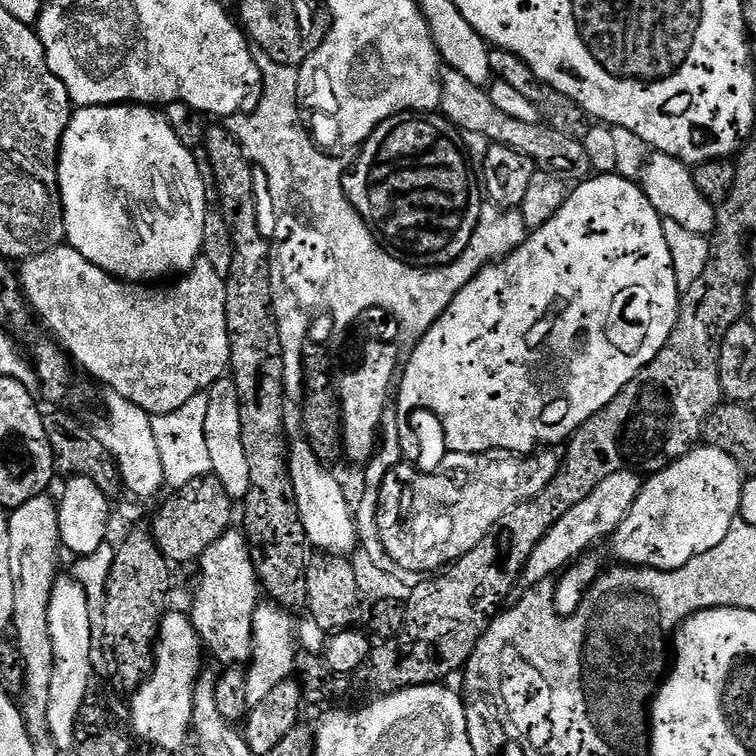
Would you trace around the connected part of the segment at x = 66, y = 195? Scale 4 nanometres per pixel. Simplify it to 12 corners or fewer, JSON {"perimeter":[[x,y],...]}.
{"perimeter":[[76,108],[67,247],[133,284],[190,271],[210,188],[159,111]]}

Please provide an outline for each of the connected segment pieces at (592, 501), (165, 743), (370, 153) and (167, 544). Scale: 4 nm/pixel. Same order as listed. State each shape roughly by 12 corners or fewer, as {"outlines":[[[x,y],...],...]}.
{"outlines":[[[635,472],[610,474],[538,542],[523,579],[551,581],[607,541],[640,496]],[[191,615],[160,623],[132,728],[156,748],[190,740],[202,641]],[[397,114],[342,180],[384,250],[441,268],[482,207],[465,137]],[[209,474],[172,494],[150,531],[173,565],[199,561],[233,527]]]}

